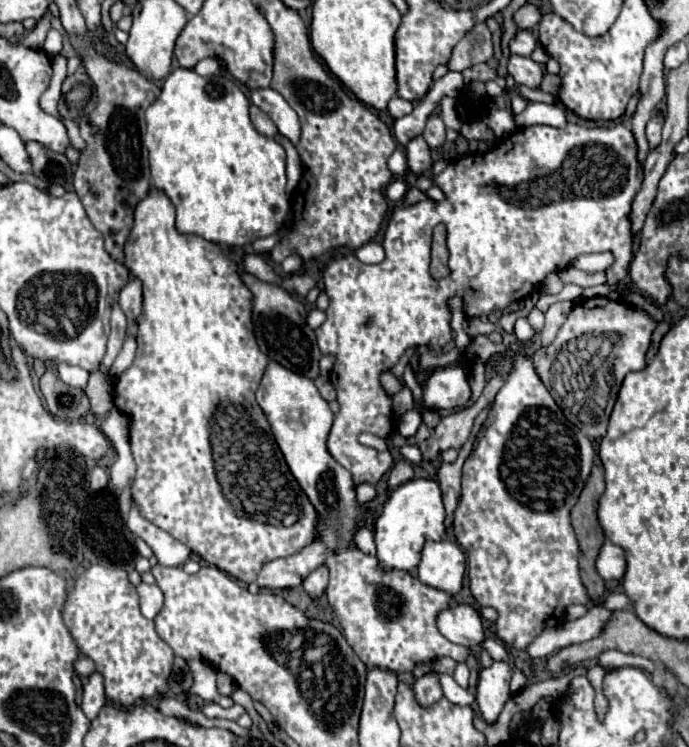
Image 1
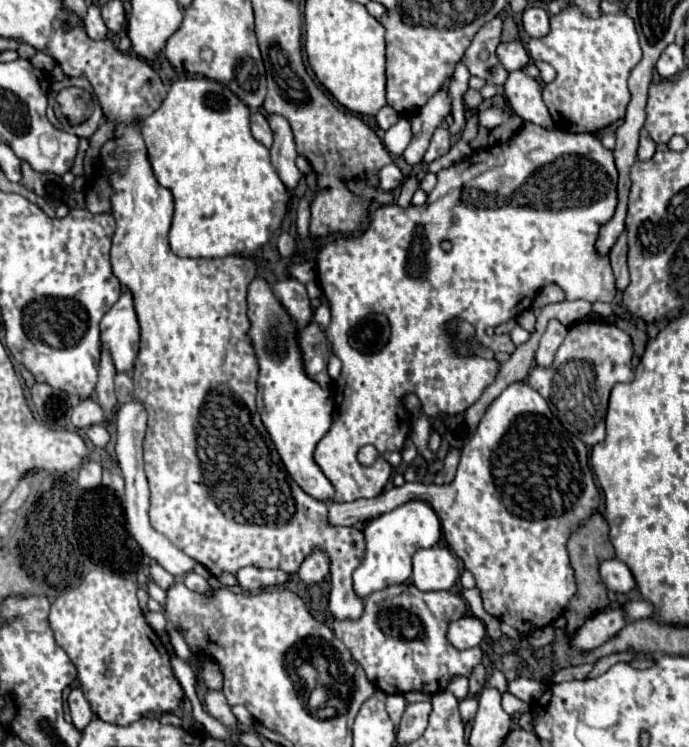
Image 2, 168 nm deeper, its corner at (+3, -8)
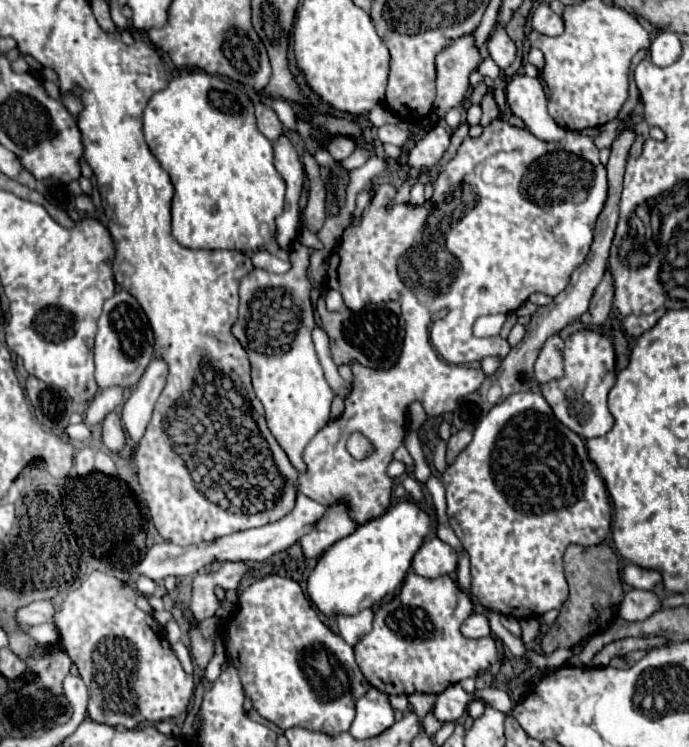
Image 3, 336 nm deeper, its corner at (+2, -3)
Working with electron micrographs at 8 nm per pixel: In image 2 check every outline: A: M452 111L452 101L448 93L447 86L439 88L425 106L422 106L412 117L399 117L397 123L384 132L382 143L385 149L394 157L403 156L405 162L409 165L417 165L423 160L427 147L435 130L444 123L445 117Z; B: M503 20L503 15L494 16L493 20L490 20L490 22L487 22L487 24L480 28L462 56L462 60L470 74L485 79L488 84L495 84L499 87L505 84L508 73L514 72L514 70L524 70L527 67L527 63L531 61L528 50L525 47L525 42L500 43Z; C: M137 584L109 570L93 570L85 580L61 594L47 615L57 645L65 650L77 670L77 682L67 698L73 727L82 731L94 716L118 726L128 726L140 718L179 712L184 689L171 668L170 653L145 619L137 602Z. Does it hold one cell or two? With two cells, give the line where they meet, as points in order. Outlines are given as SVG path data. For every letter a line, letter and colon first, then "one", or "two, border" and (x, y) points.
A: two, border (410, 117), (411, 137), (402, 154)
B: two, border (500, 43), (495, 49), (495, 55), (500, 66), (507, 73)
C: two, border (76, 684), (82, 691), (94, 715)

